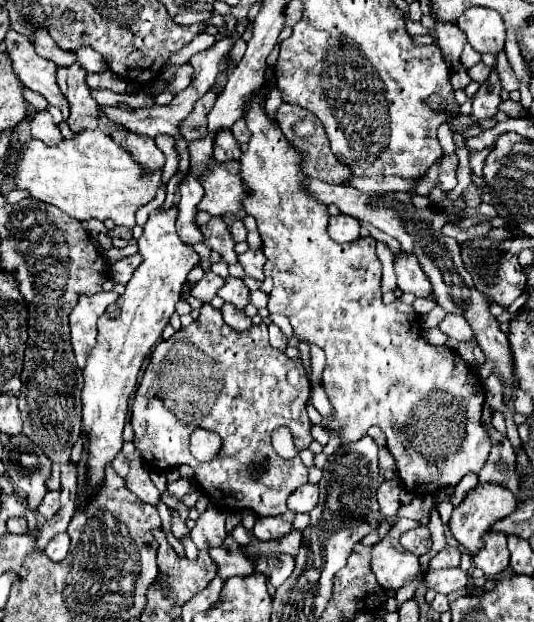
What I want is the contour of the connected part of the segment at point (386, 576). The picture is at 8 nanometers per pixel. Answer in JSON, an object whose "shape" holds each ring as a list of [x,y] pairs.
{"shape":[[[398,520],[390,528],[386,538],[372,546],[370,568],[376,574],[378,584],[382,584],[382,588],[386,590],[398,590],[418,576],[418,556],[414,556],[400,544],[400,534],[408,528],[414,528],[414,522]]]}

